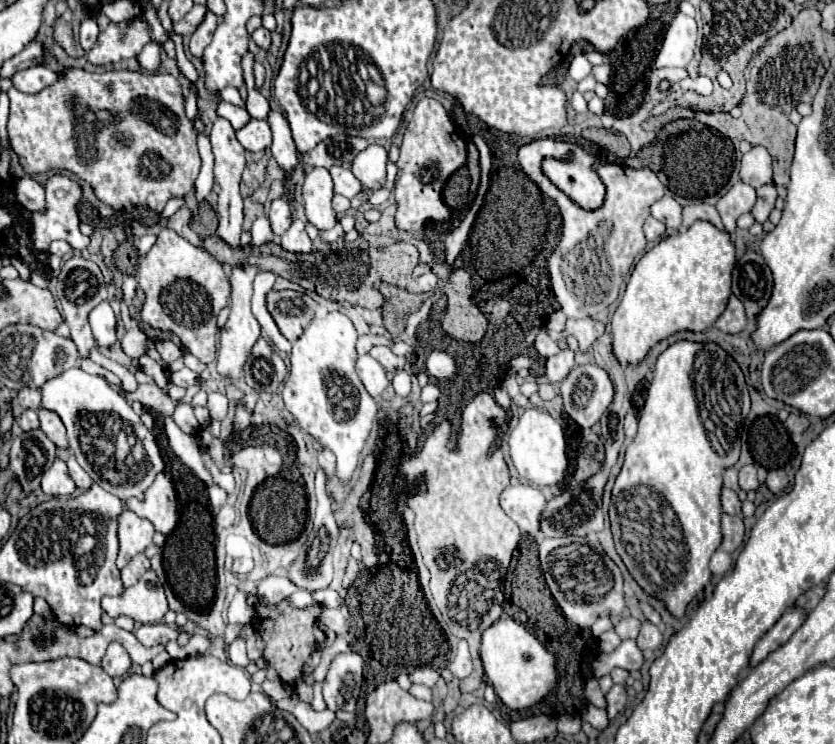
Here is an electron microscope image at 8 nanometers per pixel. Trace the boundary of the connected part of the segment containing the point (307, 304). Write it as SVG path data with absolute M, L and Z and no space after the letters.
M297 291L267 293L267 309L283 337L287 337L289 341L295 341L301 335L301 325L305 329L305 325L313 319L315 307L317 303L305 293L303 295Z

